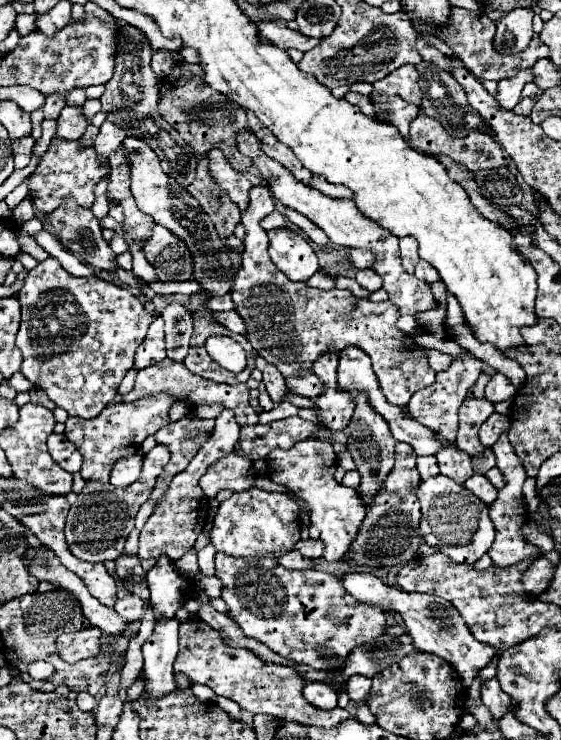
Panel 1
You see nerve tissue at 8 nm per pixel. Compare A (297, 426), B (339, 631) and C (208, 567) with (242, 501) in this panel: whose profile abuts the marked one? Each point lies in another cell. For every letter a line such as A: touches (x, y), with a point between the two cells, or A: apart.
A: apart
B: touches (245, 557)
C: touches (214, 547)

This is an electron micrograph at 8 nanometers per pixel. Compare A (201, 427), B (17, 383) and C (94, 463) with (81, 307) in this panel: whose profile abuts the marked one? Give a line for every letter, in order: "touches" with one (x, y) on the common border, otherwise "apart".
A: apart
B: touches (26, 378)
C: touches (96, 415)

